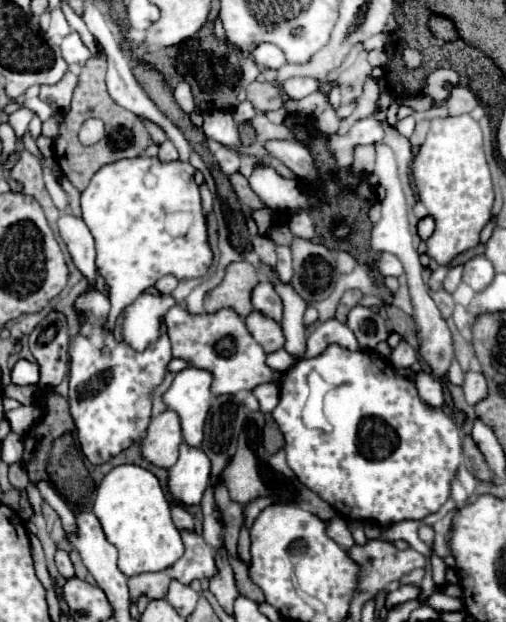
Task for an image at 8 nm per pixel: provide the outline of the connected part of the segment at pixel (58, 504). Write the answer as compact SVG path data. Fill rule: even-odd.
M41 481L39 485L37 485L37 489L41 491L41 495L45 497L45 501L59 513L59 517L63 519L63 527L65 527L65 531L69 531L69 527L73 527L73 513L69 511L69 507L65 505L65 501L57 495L57 491L49 485L49 483L45 483L45 481Z

